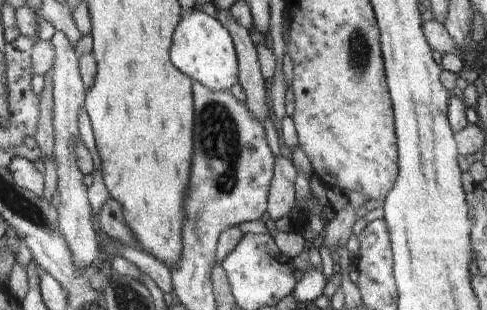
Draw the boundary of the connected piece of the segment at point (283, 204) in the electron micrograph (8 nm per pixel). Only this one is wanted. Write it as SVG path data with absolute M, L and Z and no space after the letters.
M283 157L275 158L273 177L267 200L268 218L274 222L288 216L295 206L295 180L297 171L292 160Z

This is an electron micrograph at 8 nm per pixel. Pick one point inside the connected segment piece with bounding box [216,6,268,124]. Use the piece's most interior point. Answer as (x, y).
(250, 77)

